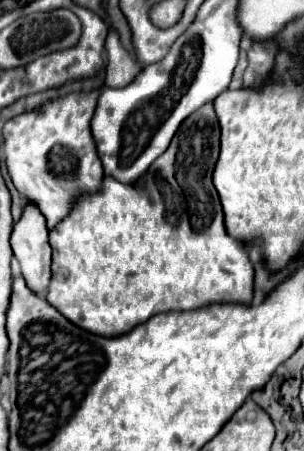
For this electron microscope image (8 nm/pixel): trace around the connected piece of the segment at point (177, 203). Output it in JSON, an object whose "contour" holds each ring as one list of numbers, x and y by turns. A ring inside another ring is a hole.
{"contour":[[203,104,195,114,183,120,173,136,171,158,157,158,133,184,103,176,99,192,77,194,67,218,49,230,53,274,47,302,73,324,99,336,125,334,159,312,191,310,205,302,251,302,255,272,247,254,247,244,229,236,219,194,213,186,213,170,219,150,221,128,215,108,213,104],[159,176,167,184,159,184]]}

